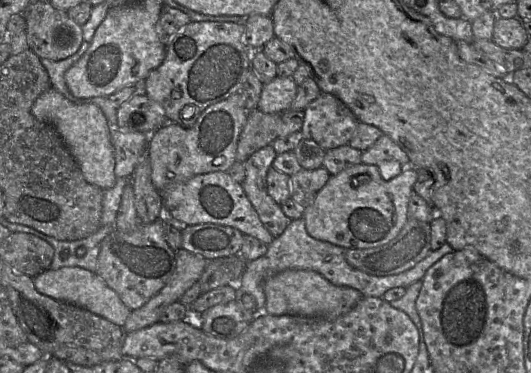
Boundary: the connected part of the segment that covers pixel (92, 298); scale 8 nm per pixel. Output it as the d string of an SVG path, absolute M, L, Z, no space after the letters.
M62 267L57 270L48 269L33 278L33 282L39 293L84 308L120 327L125 325L131 313L131 310L122 302L118 294L107 286L102 278L84 268Z

